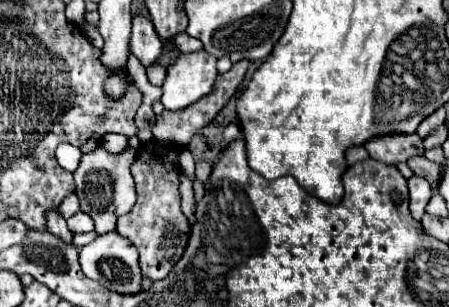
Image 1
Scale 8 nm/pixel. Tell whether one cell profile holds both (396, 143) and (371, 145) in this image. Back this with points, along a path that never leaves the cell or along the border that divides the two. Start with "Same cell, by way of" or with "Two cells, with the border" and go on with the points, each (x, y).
Same cell, by way of (384, 142)

